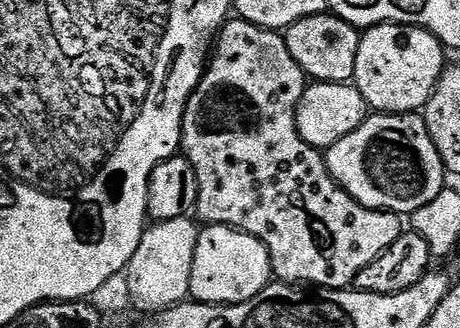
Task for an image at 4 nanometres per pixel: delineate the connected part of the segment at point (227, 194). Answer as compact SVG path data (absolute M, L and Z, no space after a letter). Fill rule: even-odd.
M239 16L229 17L228 21L220 27L220 33L214 43L202 80L186 104L186 112L182 120L180 150L183 157L190 160L194 174L198 176L198 204L194 214L201 223L210 226L233 226L235 230L241 230L262 240L262 244L266 244L270 252L272 273L281 283L311 284L313 287L325 290L347 290L355 283L358 272L366 268L366 264L374 264L374 260L378 260L378 256L382 256L382 252L386 252L386 248L390 248L390 244L394 244L394 240L398 240L400 235L405 233L406 222L401 215L394 214L391 210L371 210L358 204L358 200L351 198L332 179L325 155L310 144L306 144L306 140L302 140L296 123L296 109L305 89L304 70L298 64L298 60L290 56L290 48L286 48L283 37L277 31L256 26Z

